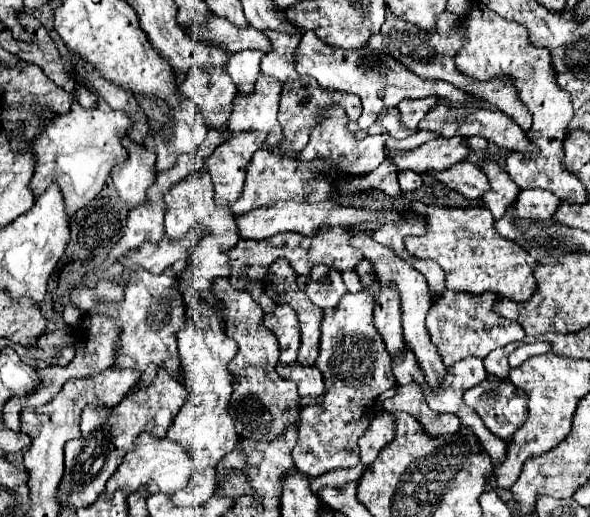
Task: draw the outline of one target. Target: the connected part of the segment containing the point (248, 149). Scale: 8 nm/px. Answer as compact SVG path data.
M233 133L229 141L219 145L215 149L215 153L205 159L203 173L209 173L209 177L213 181L217 205L229 205L231 201L235 201L235 197L239 197L239 193L243 191L247 163L251 161L251 157L257 149L263 149L263 141L265 141L265 137L259 135L259 133Z

